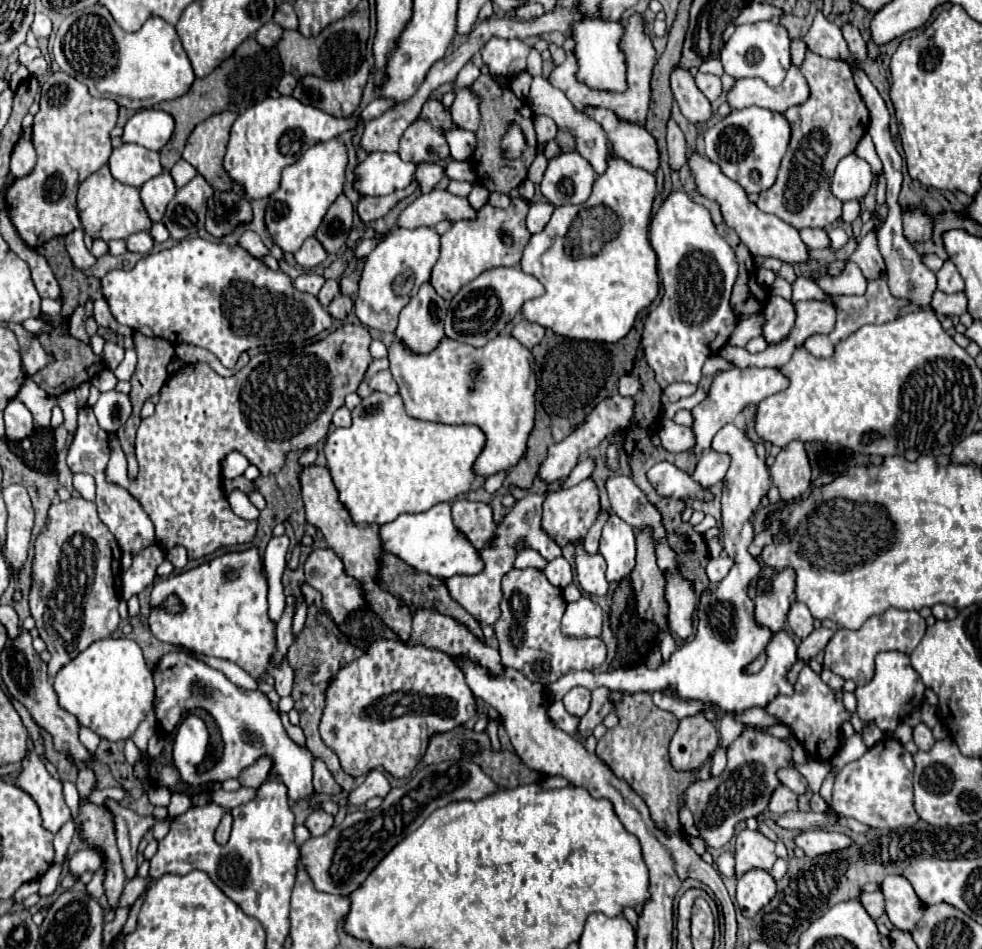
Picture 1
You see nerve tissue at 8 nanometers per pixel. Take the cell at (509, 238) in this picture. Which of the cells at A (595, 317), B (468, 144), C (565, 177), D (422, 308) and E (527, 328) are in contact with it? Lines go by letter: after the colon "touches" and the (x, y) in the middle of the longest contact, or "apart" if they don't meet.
A: touches (524, 249)
B: apart
C: apart
D: touches (437, 292)
E: apart

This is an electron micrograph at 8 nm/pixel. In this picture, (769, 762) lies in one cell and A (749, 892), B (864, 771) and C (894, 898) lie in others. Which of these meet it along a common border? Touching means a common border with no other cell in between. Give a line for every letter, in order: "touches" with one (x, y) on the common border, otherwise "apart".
A: apart
B: apart
C: apart

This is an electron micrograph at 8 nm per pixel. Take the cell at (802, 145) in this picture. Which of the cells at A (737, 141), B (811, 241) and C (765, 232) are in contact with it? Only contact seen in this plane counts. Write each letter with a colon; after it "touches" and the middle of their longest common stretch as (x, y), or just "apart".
A: touches (783, 154)
B: touches (813, 228)
C: touches (777, 217)

